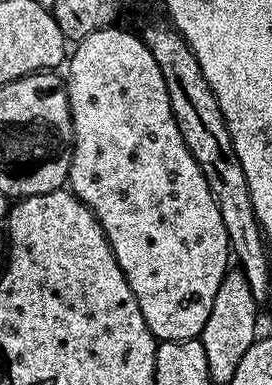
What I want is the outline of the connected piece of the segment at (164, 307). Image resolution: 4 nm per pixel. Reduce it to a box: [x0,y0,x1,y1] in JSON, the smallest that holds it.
[65,26,232,341]

